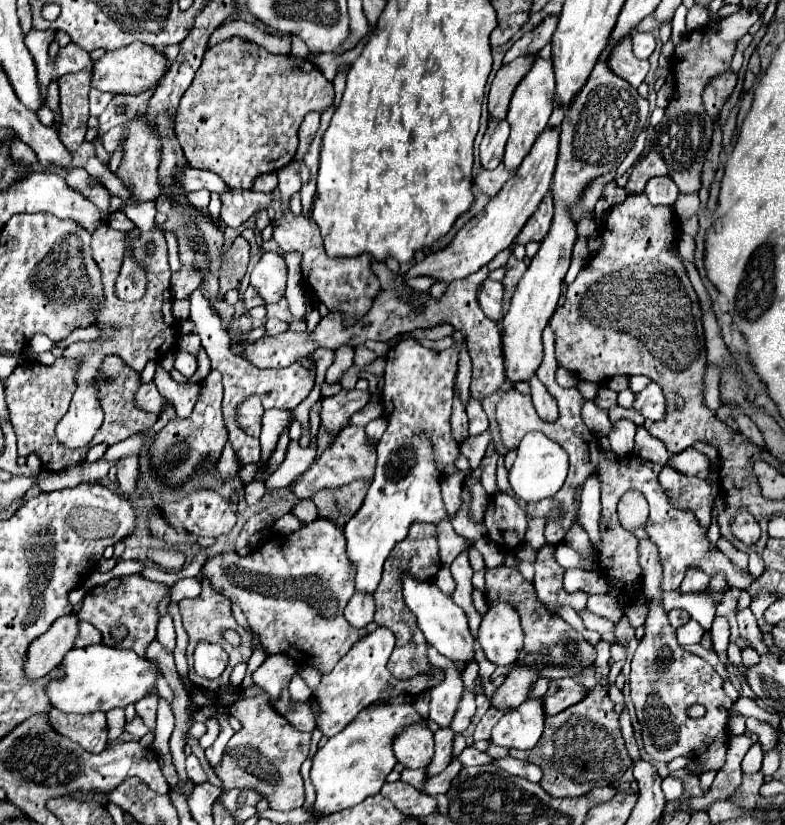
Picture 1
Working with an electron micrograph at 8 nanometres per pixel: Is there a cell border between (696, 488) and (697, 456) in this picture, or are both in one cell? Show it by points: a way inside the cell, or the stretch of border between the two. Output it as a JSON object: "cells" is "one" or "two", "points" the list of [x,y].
{"cells":"two","points":[[667,464],[670,465],[670,468],[675,468],[678,472],[685,473],[686,476],[697,476],[701,479],[707,478]]}

